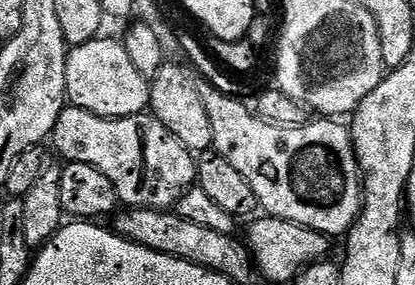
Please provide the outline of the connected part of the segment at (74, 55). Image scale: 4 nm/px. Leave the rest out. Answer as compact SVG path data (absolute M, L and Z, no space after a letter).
M103 38L90 39L68 50L67 64L65 65L65 85L67 86L67 98L70 106L80 107L97 117L105 117L106 119L124 119L144 114L151 106L149 80L141 73L137 73L137 68L133 66L133 60L129 57L129 53L125 53L122 42L118 38Z

